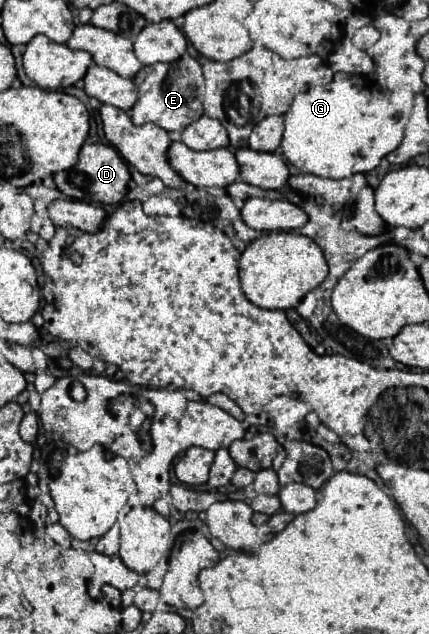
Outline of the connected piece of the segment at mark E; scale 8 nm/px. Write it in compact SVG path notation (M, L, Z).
M183 54L171 62L147 64L137 74L133 74L131 80L137 88L137 100L131 108L131 120L137 126L145 122L153 122L167 132L171 130L181 132L187 124L191 124L193 120L205 114L203 100L201 100L203 98L201 88L205 86L203 70L201 70L199 60L189 54Z

